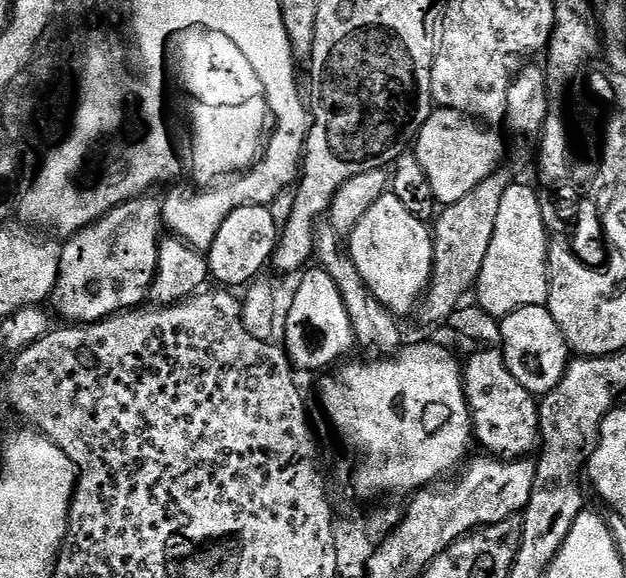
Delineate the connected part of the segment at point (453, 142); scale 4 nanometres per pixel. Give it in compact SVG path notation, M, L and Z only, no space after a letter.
M435 107L422 118L419 131L413 138L413 154L427 173L427 182L440 206L457 203L457 199L469 195L477 183L504 164L505 141L491 129L494 128L452 109Z

